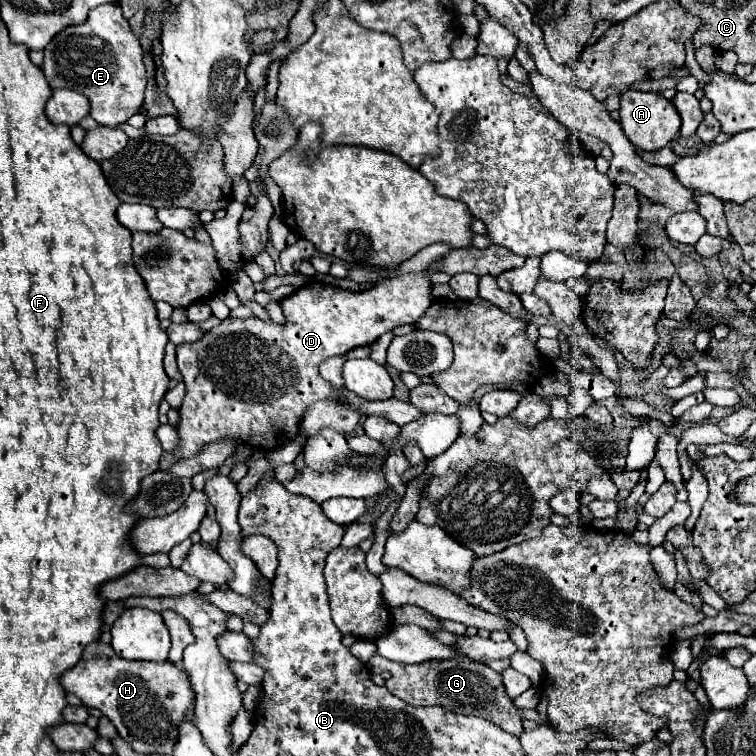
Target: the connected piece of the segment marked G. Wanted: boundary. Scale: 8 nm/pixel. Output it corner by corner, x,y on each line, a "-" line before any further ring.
372,656
366,664
372,674
382,674
382,670
392,676
386,680
386,688
400,700
412,706
442,706
446,710
454,708
456,714
474,714
488,722
498,724
502,730
520,736
522,734
522,710
514,706
512,698
506,694
502,676
488,668
486,664
472,662
468,658
448,658
448,660
426,660
420,664
400,664
384,660
382,656

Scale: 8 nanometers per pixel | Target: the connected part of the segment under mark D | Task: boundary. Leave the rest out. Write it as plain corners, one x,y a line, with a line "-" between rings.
404,274
392,280
386,280
384,284
372,286
364,292
350,292
342,290
338,286
326,284
326,282
310,282
294,294
286,296
282,300
282,314
286,318
284,324
276,324
272,320
260,320
256,316
250,316
246,320
232,320
226,318
220,326
212,328
204,334
202,340
194,344
182,344
176,346
176,362
178,370
182,374
182,382
186,386
186,396
180,406
180,424
178,424
178,448
172,452
174,460
196,456
206,444
218,442
222,438
234,438
242,444
248,444
252,448
258,448
262,452
272,452
286,442
294,440
300,432
300,422
304,416
304,410
312,406
318,400
338,400
354,410
358,410
364,416
376,414
382,416
398,426
404,426
412,420
416,420
422,412
414,408
408,402
400,402
396,398
382,400
382,402
368,402
346,388
334,388
328,384
320,372
318,366
332,356
342,356
348,350
356,346
370,346
376,342
384,332
402,326
402,324
414,324
424,310
432,304
432,284
422,274

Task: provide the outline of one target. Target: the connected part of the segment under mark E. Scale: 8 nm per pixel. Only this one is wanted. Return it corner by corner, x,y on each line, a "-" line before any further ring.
100,4
88,12
86,22
68,26
58,32
52,42
44,48
44,64
42,72
52,90
70,88
84,94
90,100
90,116
102,126
118,126
134,116
144,104
144,88
146,88
146,68
142,62
142,46
136,36
130,32
128,20
122,16
118,4

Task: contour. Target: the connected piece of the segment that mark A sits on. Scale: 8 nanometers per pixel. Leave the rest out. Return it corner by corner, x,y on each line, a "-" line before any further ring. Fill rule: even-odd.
628,90
620,94
620,126
626,134
626,138
642,148
642,150
658,150
664,148
668,142
672,142
678,136
680,130
680,114
676,112
674,104
668,102
658,92
640,92
640,90

